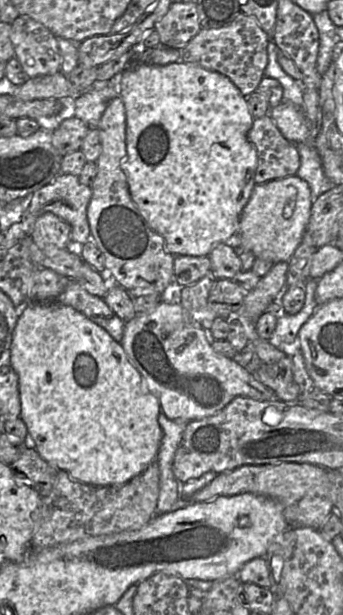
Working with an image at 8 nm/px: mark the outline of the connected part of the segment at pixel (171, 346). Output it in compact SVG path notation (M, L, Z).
M173 282L161 295L162 301L155 310L138 313L133 319L124 322L124 333L120 342L129 362L143 376L149 391L158 398L164 415L172 421L192 421L214 415L236 396L260 401L275 400L273 390L260 383L235 360L226 358L213 349L208 331L193 320L177 301L178 288Z

